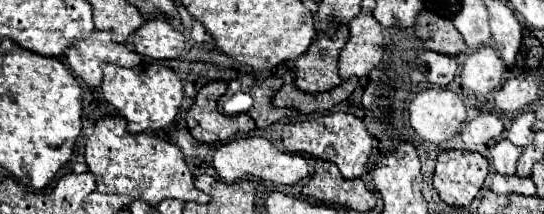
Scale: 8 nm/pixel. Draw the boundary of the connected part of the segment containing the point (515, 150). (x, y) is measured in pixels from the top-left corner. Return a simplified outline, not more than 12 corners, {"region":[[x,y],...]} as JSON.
{"region":[[501,140],[491,150],[495,172],[515,174],[523,148]]}

